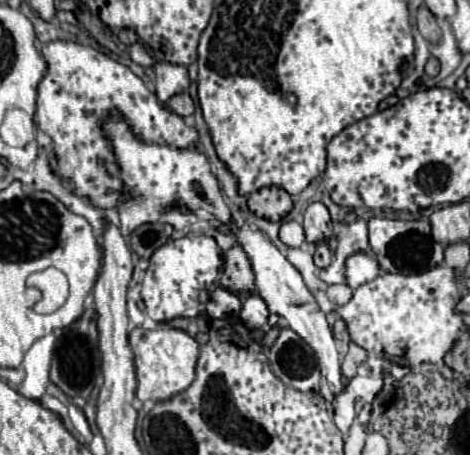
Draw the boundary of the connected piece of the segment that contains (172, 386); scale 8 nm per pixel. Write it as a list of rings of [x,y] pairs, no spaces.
[[[134,328],[130,332],[130,346],[132,346],[132,352],[134,352],[136,378],[138,378],[136,396],[142,402],[144,400],[152,400],[152,402],[170,400],[174,394],[184,392],[184,388],[188,388],[192,384],[192,380],[196,376],[196,362],[198,362],[198,356],[200,356],[200,346],[184,330]]]

